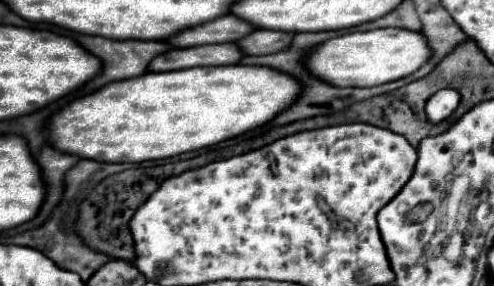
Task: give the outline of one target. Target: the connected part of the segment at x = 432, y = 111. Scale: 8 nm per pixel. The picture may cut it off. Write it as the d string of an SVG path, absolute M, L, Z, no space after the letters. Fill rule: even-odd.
M441 89L427 101L427 117L431 123L441 123L459 105L461 95L455 89Z

